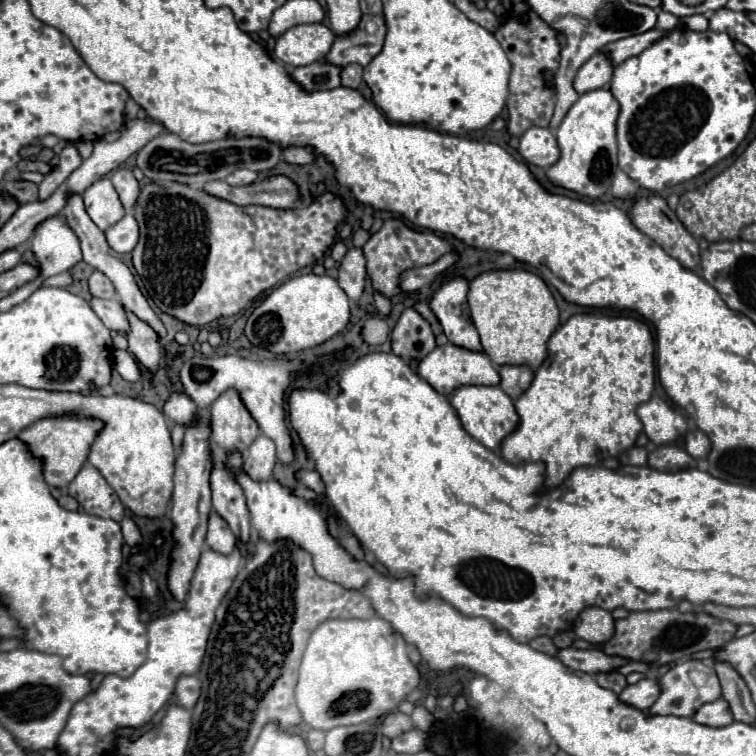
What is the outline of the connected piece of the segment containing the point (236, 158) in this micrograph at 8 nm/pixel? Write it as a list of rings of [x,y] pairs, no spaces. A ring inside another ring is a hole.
[[[162,133],[144,145],[136,155],[136,167],[156,183],[162,181],[176,181],[186,185],[202,185],[214,179],[226,179],[236,169],[252,169],[252,171],[270,171],[278,165],[282,157],[282,147],[274,141],[264,137],[234,137],[228,135],[226,139],[208,141],[192,145],[182,141],[176,133]]]

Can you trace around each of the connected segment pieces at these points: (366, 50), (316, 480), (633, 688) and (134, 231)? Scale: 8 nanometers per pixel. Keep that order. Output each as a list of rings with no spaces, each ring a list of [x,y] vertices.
[[[364,15],[360,25],[342,37],[336,37],[332,49],[324,57],[326,63],[336,67],[346,67],[348,63],[358,63],[366,67],[378,53],[384,43],[386,27],[384,17],[380,15]]]
[[[300,469],[300,471],[296,471],[294,473],[294,477],[296,477],[296,481],[298,483],[302,483],[302,485],[306,485],[308,489],[312,489],[316,495],[326,495],[324,493],[324,483],[322,483],[322,477],[320,477],[320,473],[316,471],[316,469]]]
[[[644,677],[644,679],[640,679],[638,683],[628,685],[628,687],[618,695],[618,699],[620,699],[622,703],[634,707],[634,709],[646,711],[646,709],[658,699],[658,695],[660,695],[660,689],[658,689],[656,681],[650,679],[650,677]]]
[[[126,213],[120,223],[106,231],[106,241],[116,253],[130,253],[138,243],[138,223],[134,215]]]

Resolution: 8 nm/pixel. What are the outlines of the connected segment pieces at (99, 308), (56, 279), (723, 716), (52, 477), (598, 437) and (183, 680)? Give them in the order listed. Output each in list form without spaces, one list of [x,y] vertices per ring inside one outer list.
[[[92,299],[90,307],[94,309],[94,313],[102,319],[102,323],[108,329],[124,333],[124,335],[130,331],[130,323],[126,319],[126,313],[124,313],[124,307],[122,307],[120,301],[114,301],[114,299]]]
[[[64,271],[64,273],[58,273],[58,275],[52,275],[52,277],[48,277],[46,281],[44,281],[44,287],[68,287],[68,285],[72,285],[72,275],[68,273],[68,271]]]
[[[716,699],[712,703],[702,705],[698,709],[698,713],[694,715],[694,721],[696,723],[702,723],[702,725],[708,725],[708,727],[726,727],[734,719],[732,719],[732,713],[730,713],[728,703],[724,699]]]
[[[74,415],[46,417],[46,419],[40,419],[40,421],[32,423],[30,427],[26,427],[18,435],[18,439],[28,447],[28,451],[36,459],[44,459],[44,465],[42,465],[44,481],[50,487],[66,489],[68,483],[76,477],[76,473],[84,465],[88,451],[90,451],[90,445],[94,441],[96,433],[100,431],[100,427],[102,427],[102,423],[98,419],[80,419],[80,417],[74,417]]]
[[[578,313],[550,337],[548,351],[548,359],[534,373],[530,389],[514,403],[520,423],[502,443],[502,457],[510,463],[546,463],[546,487],[558,487],[576,467],[598,465],[634,445],[642,431],[636,407],[652,397],[656,381],[654,337],[648,323],[632,315]]]
[[[182,675],[176,681],[176,689],[174,695],[178,699],[178,703],[186,709],[192,709],[196,705],[196,699],[200,697],[200,681],[196,679],[196,675]]]

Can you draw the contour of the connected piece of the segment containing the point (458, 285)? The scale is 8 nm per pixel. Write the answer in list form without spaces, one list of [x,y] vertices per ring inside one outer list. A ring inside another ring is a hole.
[[[452,279],[434,293],[430,309],[442,323],[450,343],[470,351],[482,351],[478,331],[472,325],[466,293],[468,293],[468,281]]]

